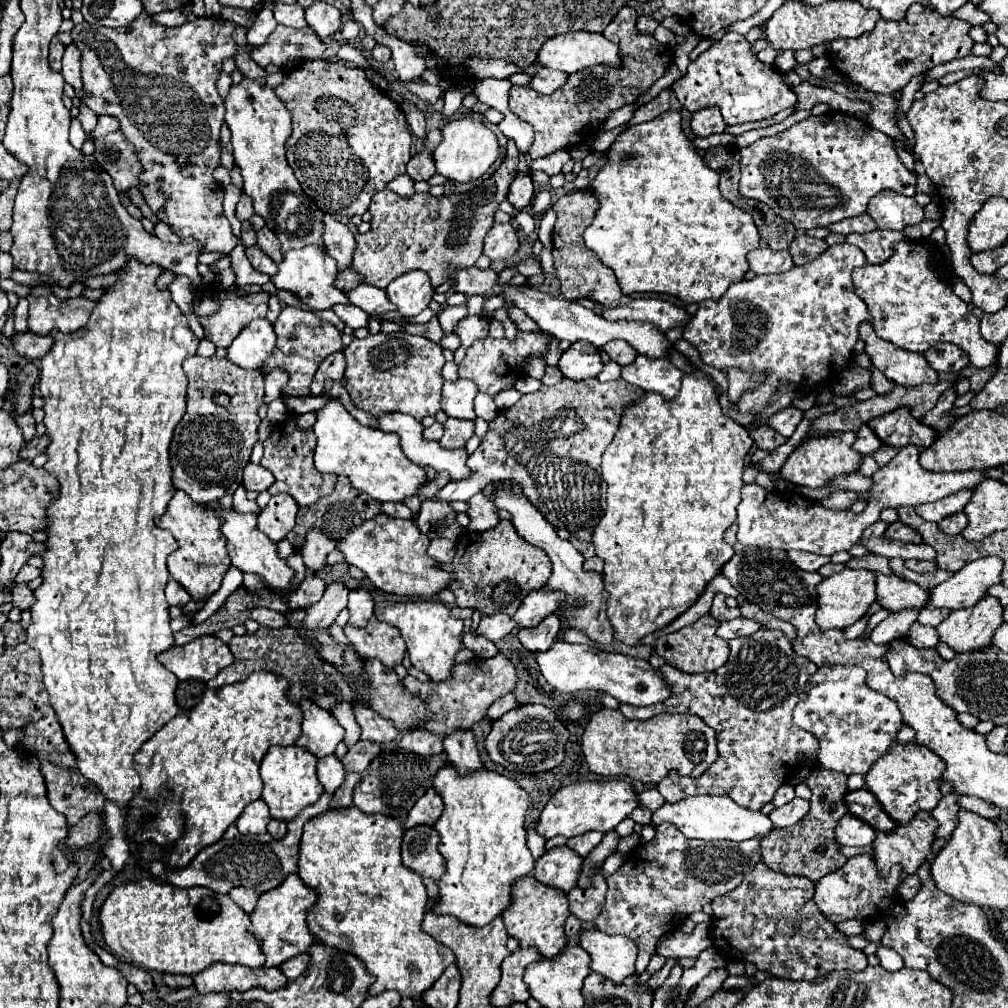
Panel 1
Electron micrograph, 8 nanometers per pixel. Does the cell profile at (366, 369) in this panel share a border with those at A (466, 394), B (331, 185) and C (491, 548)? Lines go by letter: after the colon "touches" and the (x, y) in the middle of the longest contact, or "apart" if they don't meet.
A: touches (441, 395)
B: apart
C: apart

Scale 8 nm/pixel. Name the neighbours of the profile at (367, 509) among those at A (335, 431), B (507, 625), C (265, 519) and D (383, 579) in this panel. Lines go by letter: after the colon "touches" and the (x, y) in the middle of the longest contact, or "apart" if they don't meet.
A: touches (358, 488)
B: apart
C: touches (295, 523)
D: touches (357, 525)

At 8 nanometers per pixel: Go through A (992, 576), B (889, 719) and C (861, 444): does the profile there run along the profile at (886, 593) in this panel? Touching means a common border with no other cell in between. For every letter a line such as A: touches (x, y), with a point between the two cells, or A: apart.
A: touches (929, 597)
B: apart
C: apart

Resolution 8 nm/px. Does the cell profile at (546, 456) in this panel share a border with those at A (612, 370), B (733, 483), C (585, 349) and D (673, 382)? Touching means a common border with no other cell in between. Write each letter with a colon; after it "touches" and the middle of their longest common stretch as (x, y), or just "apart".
A: touches (607, 381)
B: touches (602, 455)
C: touches (579, 381)
D: touches (632, 385)

